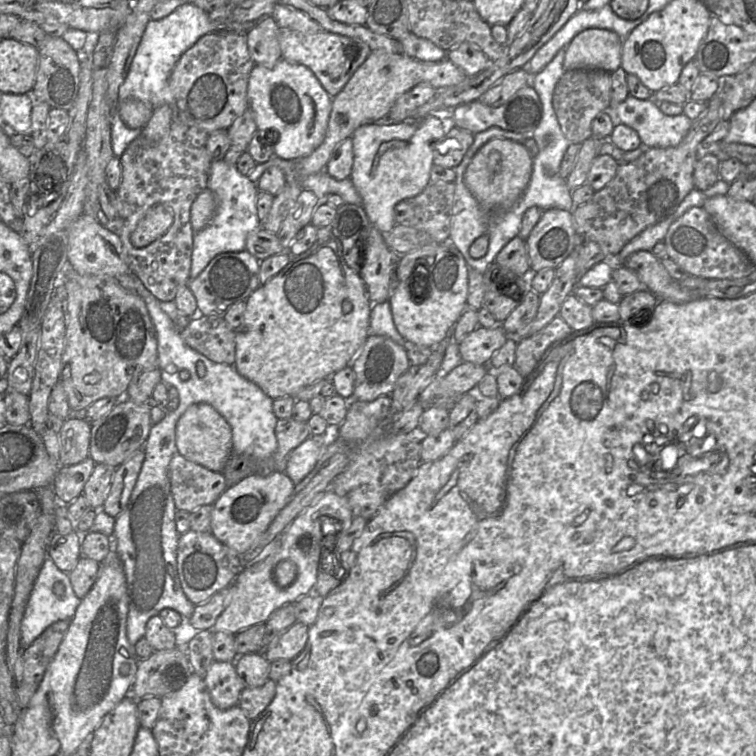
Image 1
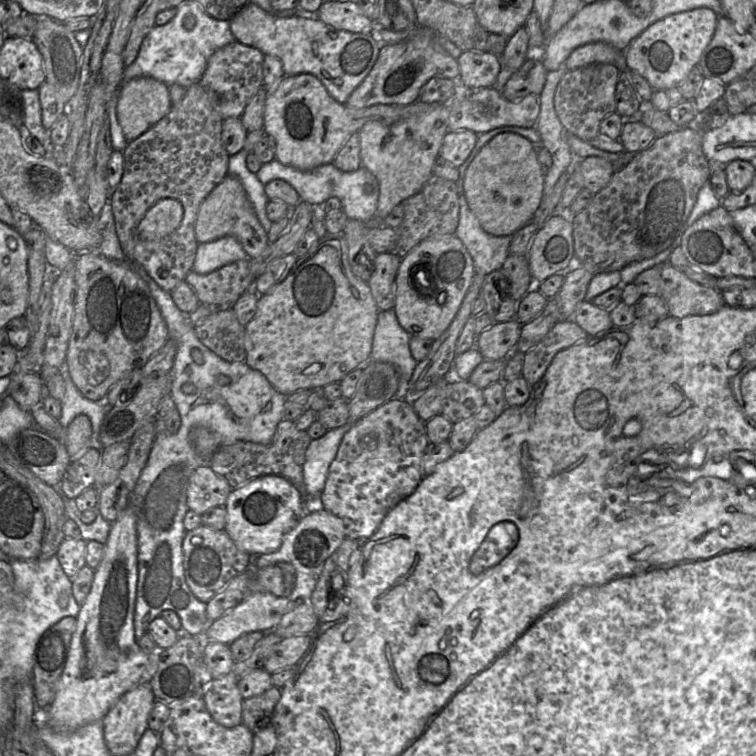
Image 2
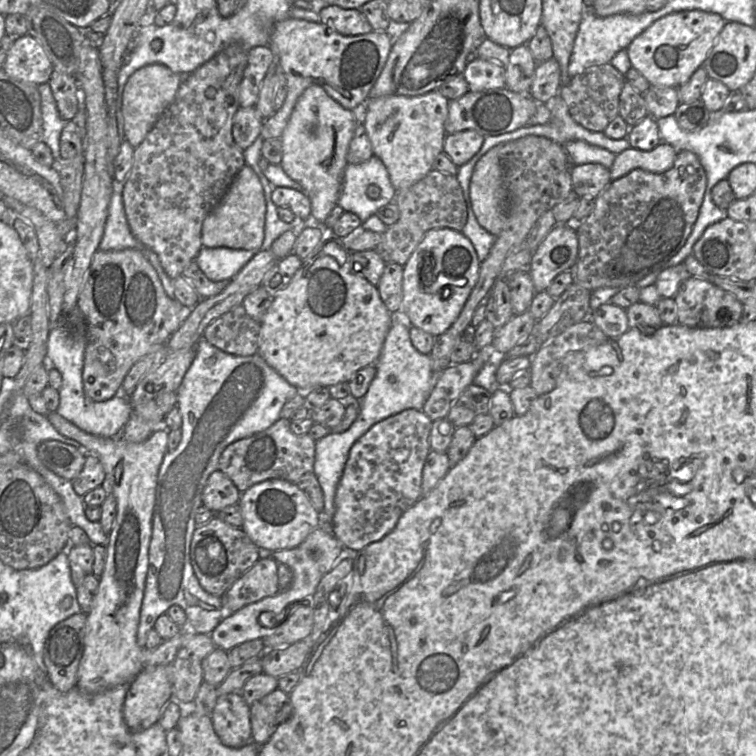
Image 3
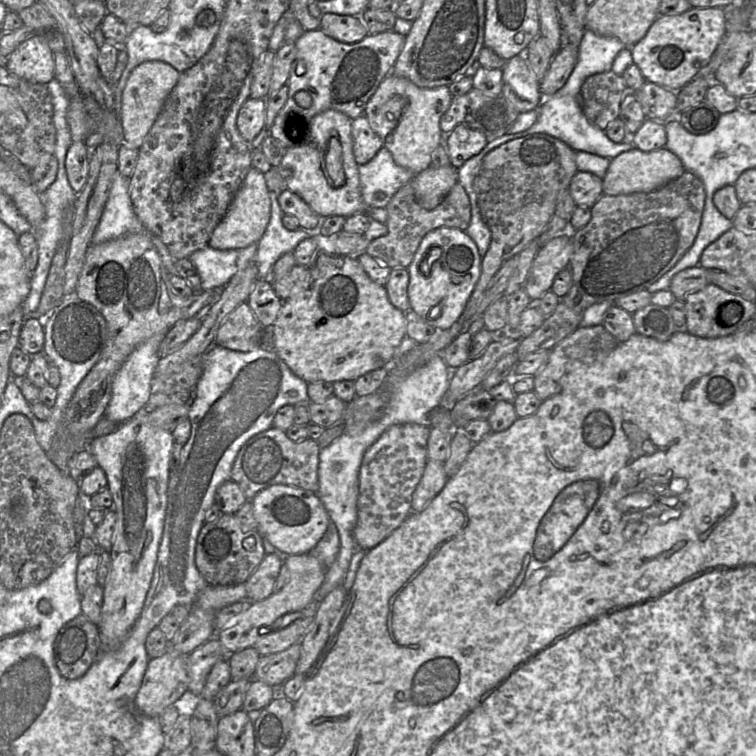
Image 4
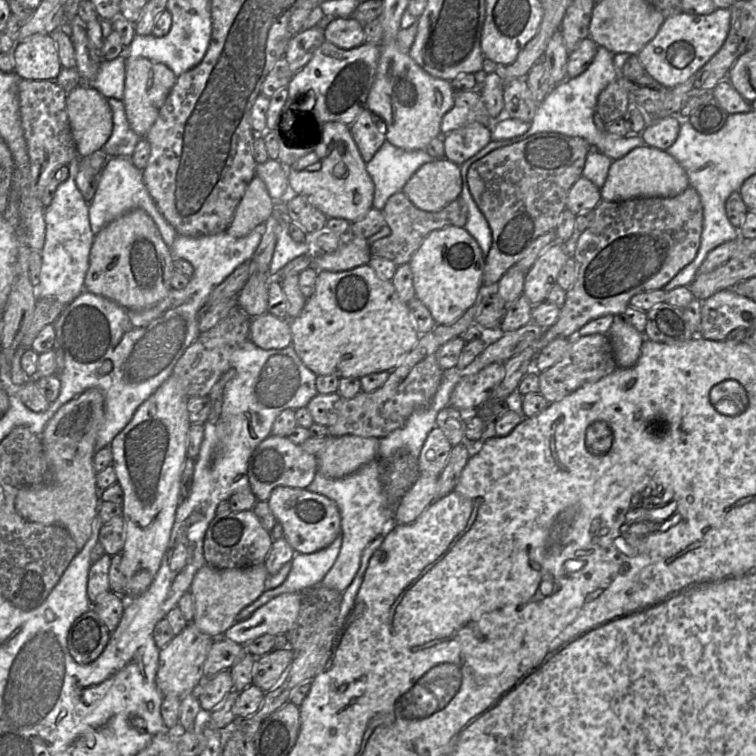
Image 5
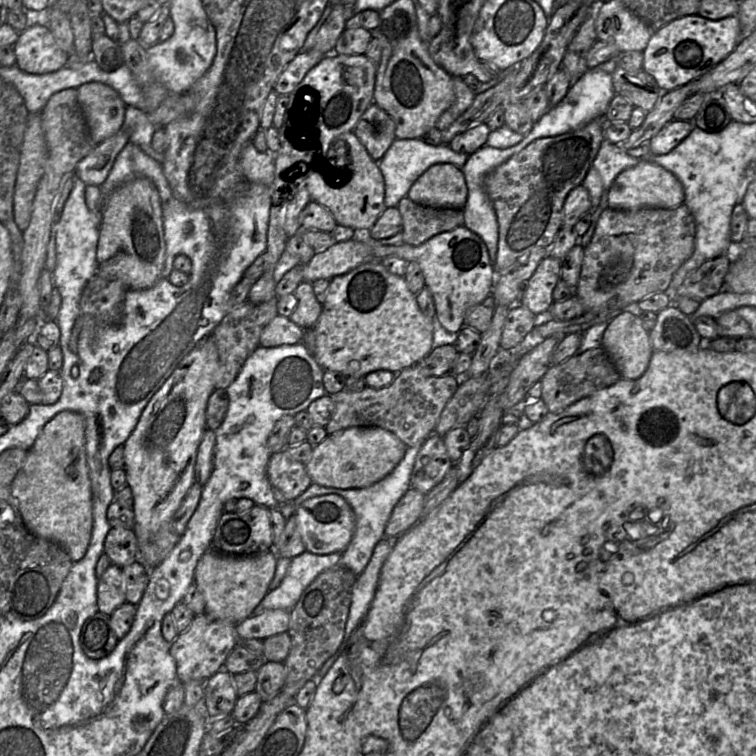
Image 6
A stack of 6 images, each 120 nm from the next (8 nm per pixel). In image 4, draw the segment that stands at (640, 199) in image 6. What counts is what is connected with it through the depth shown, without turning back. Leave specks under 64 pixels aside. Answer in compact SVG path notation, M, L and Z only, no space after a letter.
M666 147L650 152L634 148L611 160L603 178L603 194L617 196L651 192L680 177L685 171L680 158Z

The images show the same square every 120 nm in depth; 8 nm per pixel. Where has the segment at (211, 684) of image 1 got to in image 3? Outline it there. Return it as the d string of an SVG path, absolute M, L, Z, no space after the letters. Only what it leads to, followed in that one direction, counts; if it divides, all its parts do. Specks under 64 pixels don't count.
M241 692L218 696L211 720L225 746L241 748L252 743L250 709Z

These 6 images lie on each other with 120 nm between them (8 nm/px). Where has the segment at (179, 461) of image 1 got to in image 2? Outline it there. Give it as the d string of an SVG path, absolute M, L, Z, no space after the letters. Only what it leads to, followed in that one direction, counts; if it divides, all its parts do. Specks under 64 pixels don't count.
M210 466L197 468L190 477L187 488L188 509L202 515L215 507L225 507L233 489Z

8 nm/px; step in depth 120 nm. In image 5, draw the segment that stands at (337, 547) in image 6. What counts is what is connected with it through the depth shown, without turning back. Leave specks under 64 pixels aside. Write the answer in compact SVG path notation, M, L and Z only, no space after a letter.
M279 486L272 490L268 505L281 525L286 541L296 553L309 554L328 547L341 534L341 515L336 503L305 489Z

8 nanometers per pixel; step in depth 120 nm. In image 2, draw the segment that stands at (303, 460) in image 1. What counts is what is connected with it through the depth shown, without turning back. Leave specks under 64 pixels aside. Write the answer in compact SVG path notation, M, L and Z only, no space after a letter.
M352 423L327 430L318 439L312 439L305 452L303 478L307 491L305 506L307 512L314 508L324 508L321 503L321 494L325 488L329 467L335 459L339 445Z

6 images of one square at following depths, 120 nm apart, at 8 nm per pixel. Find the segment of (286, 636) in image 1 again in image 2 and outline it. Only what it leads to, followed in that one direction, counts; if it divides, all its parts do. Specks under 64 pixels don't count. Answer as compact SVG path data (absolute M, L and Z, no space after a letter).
M295 635L280 640L267 658L264 669L271 675L286 668L293 668L303 658L310 645L310 635Z

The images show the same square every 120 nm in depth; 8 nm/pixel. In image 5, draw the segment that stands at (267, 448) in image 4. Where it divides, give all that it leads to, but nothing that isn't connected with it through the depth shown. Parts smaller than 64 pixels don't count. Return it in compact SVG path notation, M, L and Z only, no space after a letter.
M270 435L253 451L248 461L247 476L250 490L257 501L268 501L271 492L279 486L305 489L317 472L317 456L305 452L287 437Z

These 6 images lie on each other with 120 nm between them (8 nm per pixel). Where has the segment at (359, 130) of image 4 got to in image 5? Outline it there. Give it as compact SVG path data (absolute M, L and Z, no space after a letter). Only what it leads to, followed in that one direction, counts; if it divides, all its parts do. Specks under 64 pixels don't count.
M367 108L358 114L356 120L350 125L350 131L366 163L386 141L385 134L377 128L374 122L374 114Z

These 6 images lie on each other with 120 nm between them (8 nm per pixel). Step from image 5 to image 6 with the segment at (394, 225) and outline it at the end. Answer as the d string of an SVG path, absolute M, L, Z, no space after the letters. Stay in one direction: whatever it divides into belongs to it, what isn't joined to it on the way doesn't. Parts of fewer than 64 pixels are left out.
M406 196L397 208L402 217L403 243L419 246L433 236L464 225L460 209L437 209L419 205Z

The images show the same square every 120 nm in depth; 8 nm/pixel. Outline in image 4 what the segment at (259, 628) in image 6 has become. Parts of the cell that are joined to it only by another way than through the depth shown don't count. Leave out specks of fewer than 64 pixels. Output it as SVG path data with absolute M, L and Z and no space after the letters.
M310 553L283 557L283 563L286 564L290 573L287 584L268 598L252 603L250 608L232 623L232 626L227 626L216 633L215 637L222 643L228 653L235 653L253 647L260 635L259 628L262 626L265 626L266 629L271 628L278 619L283 618L288 613L302 611L314 599L314 595L324 581L328 567L325 567Z

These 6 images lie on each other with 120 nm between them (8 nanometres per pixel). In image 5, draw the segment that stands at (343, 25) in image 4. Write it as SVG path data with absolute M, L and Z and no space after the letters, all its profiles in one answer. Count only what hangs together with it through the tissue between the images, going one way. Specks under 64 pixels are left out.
M335 18L324 29L326 41L342 49L352 49L365 42L364 25L354 18Z

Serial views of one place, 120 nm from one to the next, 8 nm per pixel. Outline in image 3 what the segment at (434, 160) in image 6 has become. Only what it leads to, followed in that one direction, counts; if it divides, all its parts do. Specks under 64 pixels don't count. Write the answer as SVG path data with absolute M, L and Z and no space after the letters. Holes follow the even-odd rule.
M376 156L362 164L348 164L342 176L338 206L346 212L356 214L362 222L394 201L397 191L393 187L387 168ZM370 185L381 189L378 199L370 199L366 192Z

